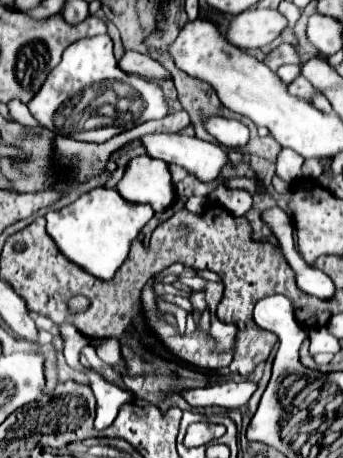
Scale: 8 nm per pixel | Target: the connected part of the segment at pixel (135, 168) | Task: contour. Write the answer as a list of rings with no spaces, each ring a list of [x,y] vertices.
[[[149,155],[135,157],[127,163],[125,175],[117,183],[117,191],[125,201],[149,203],[155,213],[167,209],[175,197],[169,167]]]

